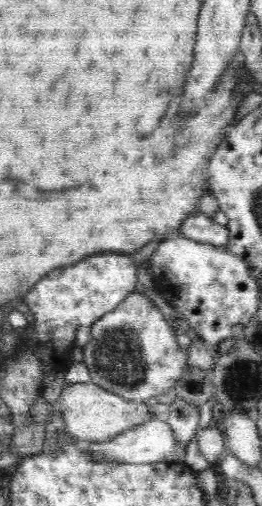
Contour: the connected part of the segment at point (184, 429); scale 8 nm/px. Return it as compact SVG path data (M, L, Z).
M178 397L169 405L167 422L174 430L176 442L182 446L186 446L189 441L192 441L200 430L198 424L200 423L200 415L197 409Z

